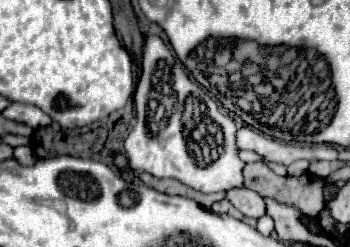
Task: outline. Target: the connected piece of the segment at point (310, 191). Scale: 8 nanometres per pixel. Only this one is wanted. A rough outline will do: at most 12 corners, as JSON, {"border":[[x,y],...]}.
{"border":[[265,162],[245,164],[243,186],[303,216],[323,210],[323,178],[277,176]]}

